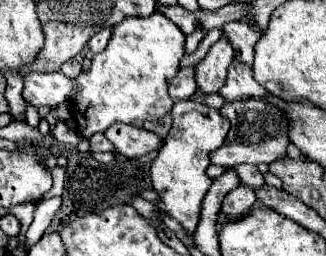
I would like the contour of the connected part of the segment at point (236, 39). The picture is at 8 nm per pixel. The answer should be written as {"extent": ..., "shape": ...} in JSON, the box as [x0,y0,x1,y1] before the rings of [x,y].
{"extent":[224,16,260,66],"shape":[[[248,16],[248,18],[244,18],[244,20],[236,22],[236,24],[228,24],[228,28],[224,28],[224,34],[228,34],[232,44],[236,44],[236,50],[238,50],[236,60],[246,64],[246,66],[252,66],[252,62],[254,62],[254,44],[260,38],[260,34],[254,32],[248,26],[250,20],[252,18]]]}

